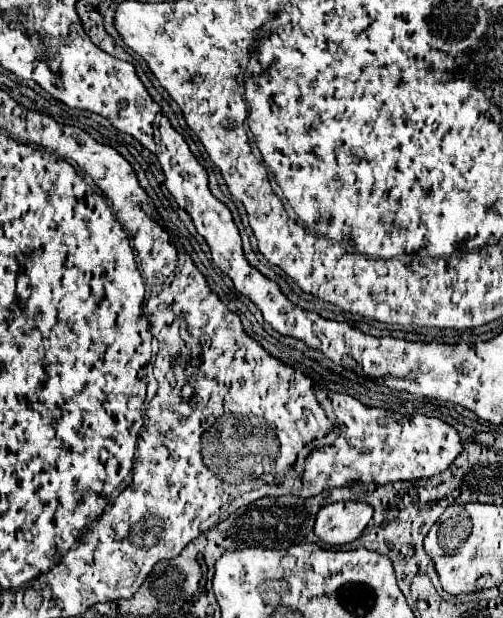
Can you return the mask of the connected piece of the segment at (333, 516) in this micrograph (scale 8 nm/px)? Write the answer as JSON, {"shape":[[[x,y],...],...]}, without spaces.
{"shape":[[[340,501],[318,511],[314,533],[328,545],[356,541],[372,519],[372,507],[364,501]]]}

